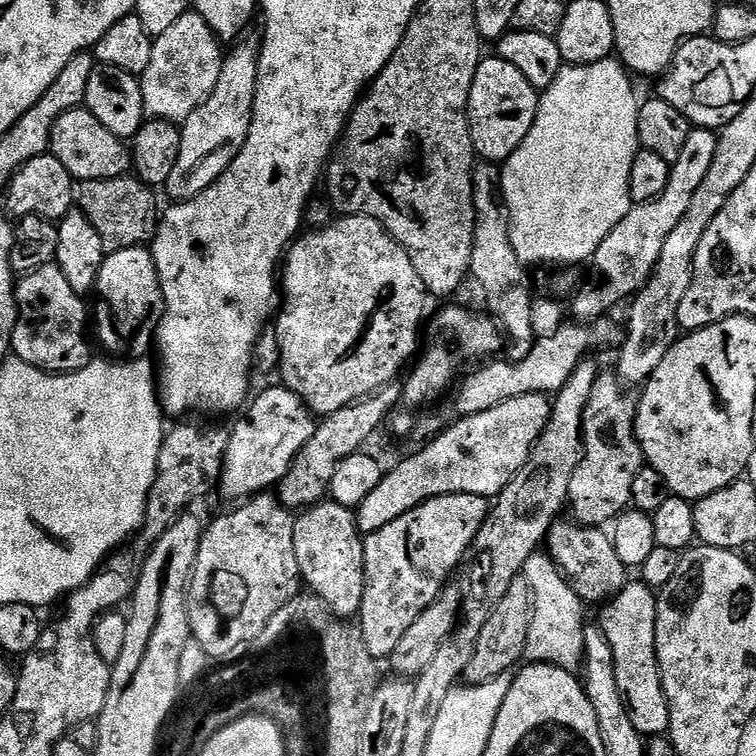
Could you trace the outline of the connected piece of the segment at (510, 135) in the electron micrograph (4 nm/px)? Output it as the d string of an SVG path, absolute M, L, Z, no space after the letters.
M492 54L481 59L474 74L474 82L468 99L468 125L472 131L472 147L475 155L484 162L503 162L518 150L518 146L530 134L536 112L540 109L541 93L518 70L501 56Z

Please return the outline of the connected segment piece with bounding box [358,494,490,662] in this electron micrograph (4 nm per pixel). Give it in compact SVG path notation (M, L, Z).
M446 494L422 502L422 506L402 514L402 518L394 518L390 526L382 526L382 530L364 536L364 593L358 627L362 642L366 642L366 650L370 650L375 660L384 662L391 657L394 646L402 642L402 634L414 626L416 619L440 595L448 571L462 563L467 552L469 555L473 551L476 535L486 522L489 507L489 501L478 494Z

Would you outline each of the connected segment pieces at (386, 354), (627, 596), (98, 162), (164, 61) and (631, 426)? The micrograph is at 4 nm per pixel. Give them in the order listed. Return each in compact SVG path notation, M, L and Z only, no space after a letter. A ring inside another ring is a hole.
M340 216L333 224L320 228L317 232L308 232L299 237L287 249L286 259L282 264L282 300L284 305L279 305L278 315L275 317L276 329L274 335L278 349L278 369L283 387L289 388L317 417L323 418L342 410L342 406L350 406L356 400L366 398L372 392L377 392L382 386L393 383L396 375L409 363L408 358L417 351L416 335L421 335L424 320L424 296L426 289L422 278L418 278L418 270L414 270L414 262L410 262L410 254L392 236L384 231L383 226L374 218L365 216Z
M629 582L622 591L603 605L598 627L606 634L610 650L614 650L614 674L624 699L630 722L641 736L664 736L670 722L668 699L662 686L660 663L656 653L657 593L643 582Z
M83 106L71 108L56 119L50 152L58 158L58 162L62 162L62 166L66 166L76 182L118 178L125 175L132 166L129 145L110 134L110 130L106 130L106 126L102 126L102 122L98 122L98 118L94 118L94 114L90 114Z
M194 10L182 14L166 34L155 37L150 50L150 66L138 77L140 103L147 115L154 120L182 122L198 106L210 98L214 86L218 86L218 74L222 74L225 49L222 41L210 30L206 18Z
M601 371L594 390L590 390L590 402L586 402L584 411L584 450L574 478L570 478L567 507L576 515L575 523L585 528L615 521L631 505L634 478L646 467L636 437L637 397L624 392L625 385L619 375L609 372Z

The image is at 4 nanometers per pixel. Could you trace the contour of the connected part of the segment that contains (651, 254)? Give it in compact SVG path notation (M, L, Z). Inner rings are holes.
M693 127L690 138L686 138L686 146L678 162L674 162L670 182L666 182L666 190L657 198L645 204L636 204L626 212L616 225L608 230L606 238L596 248L595 259L605 260L608 264L616 264L616 273L612 280L605 284L588 284L579 289L571 297L572 312L577 321L595 322L607 317L608 312L619 300L627 301L644 283L646 277L654 271L658 258L662 254L662 246L666 238L670 238L670 230L678 226L678 218L686 214L690 207L690 198L702 186L702 178L710 171L710 162L714 162L717 133L711 128Z

